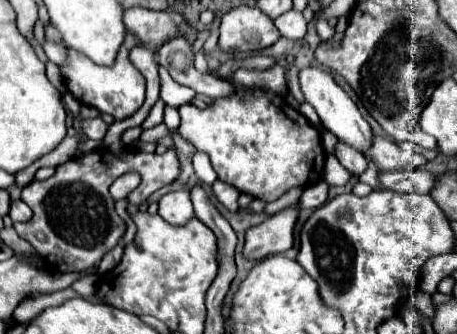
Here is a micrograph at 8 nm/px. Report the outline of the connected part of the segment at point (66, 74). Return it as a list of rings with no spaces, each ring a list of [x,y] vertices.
[[[51,22],[45,26],[45,38],[61,44],[67,50],[67,62],[63,66],[59,66],[59,70],[61,70],[61,76],[63,76],[67,90],[75,96],[75,100],[79,100],[83,106],[93,106],[101,112],[107,112],[115,120],[123,120],[127,116],[133,116],[133,112],[139,110],[139,106],[145,100],[145,78],[131,64],[129,50],[125,46],[121,46],[113,66],[99,66],[93,60],[87,60],[87,56],[83,56],[81,52],[67,48],[67,44],[63,44],[63,38],[59,36],[59,30]]]

